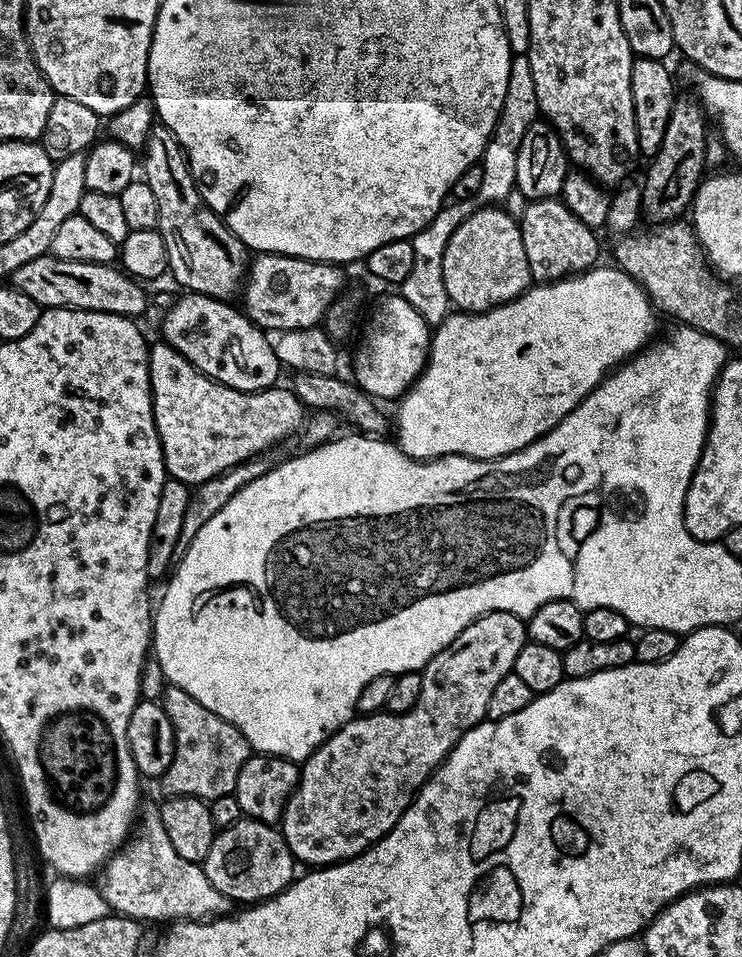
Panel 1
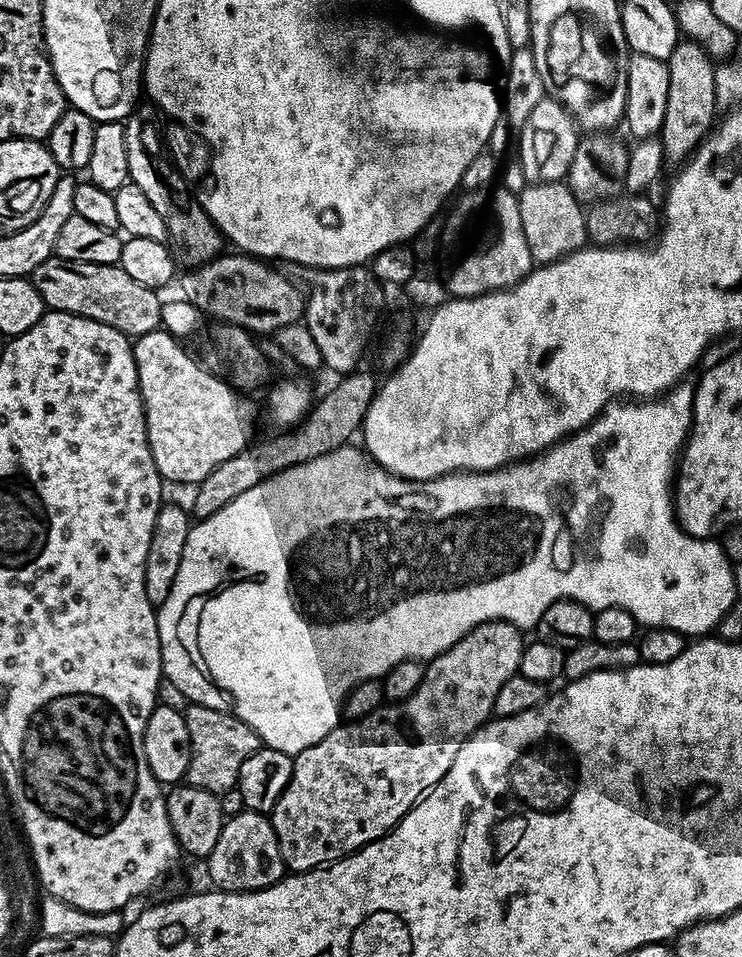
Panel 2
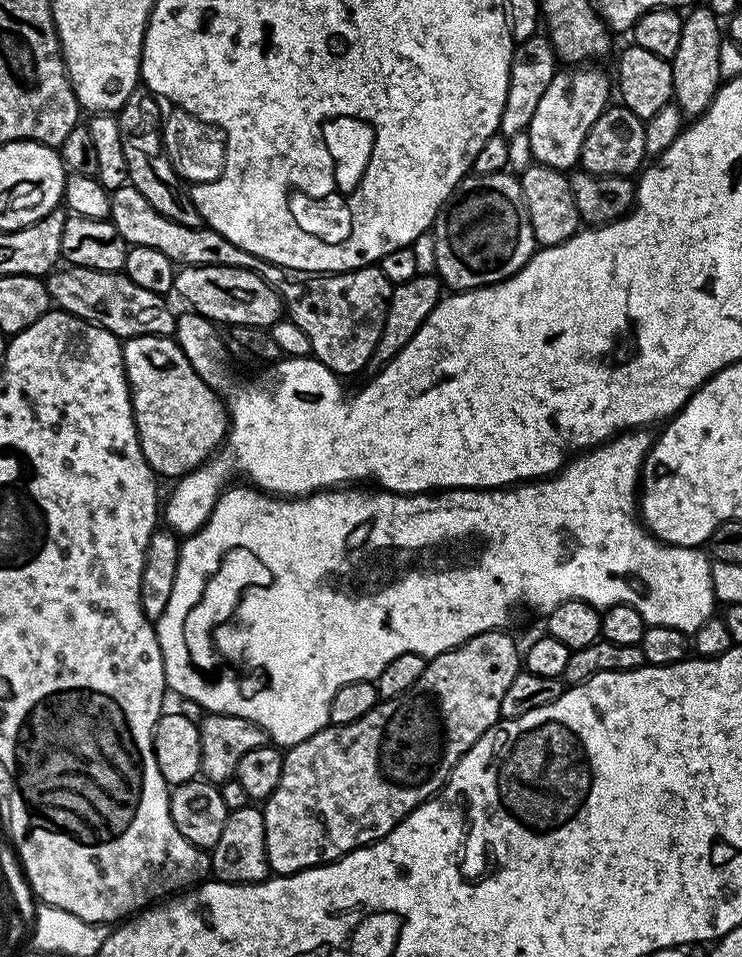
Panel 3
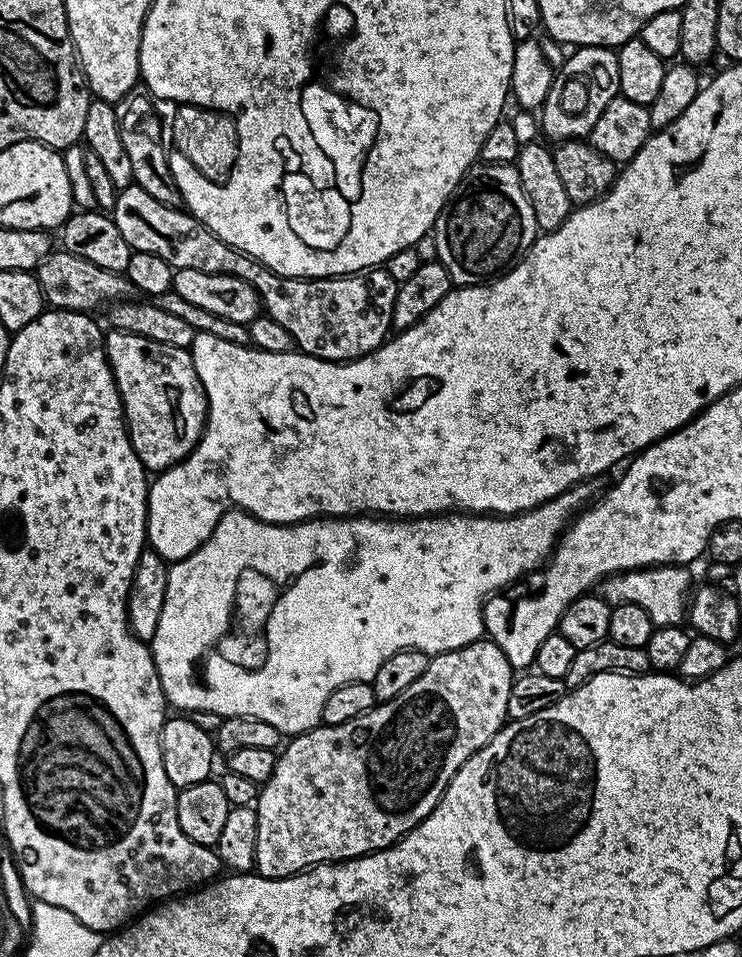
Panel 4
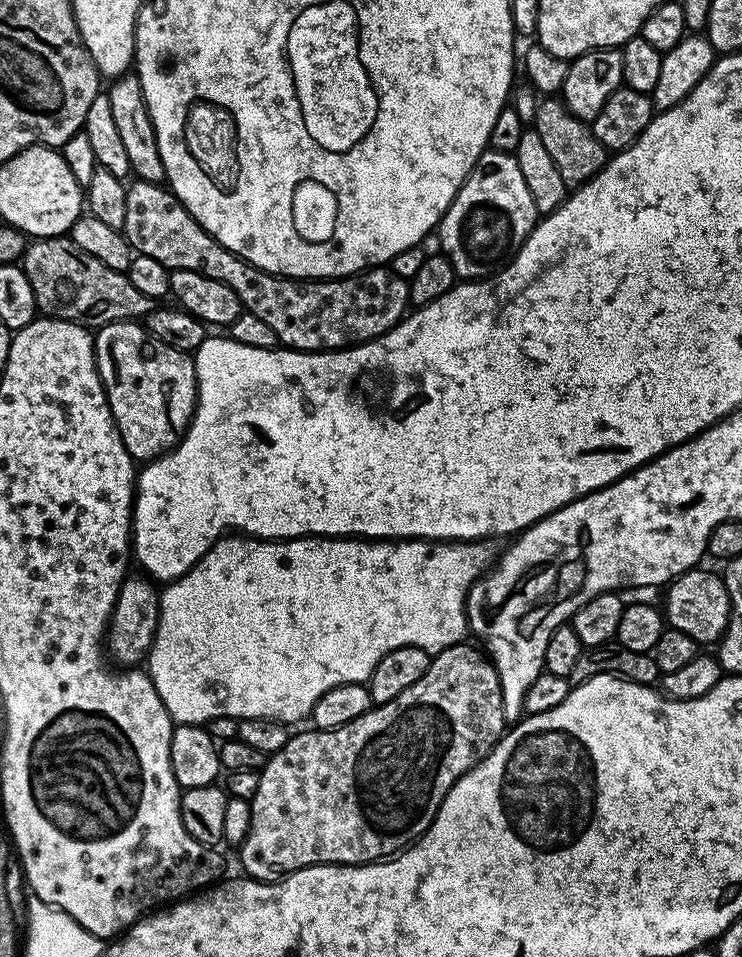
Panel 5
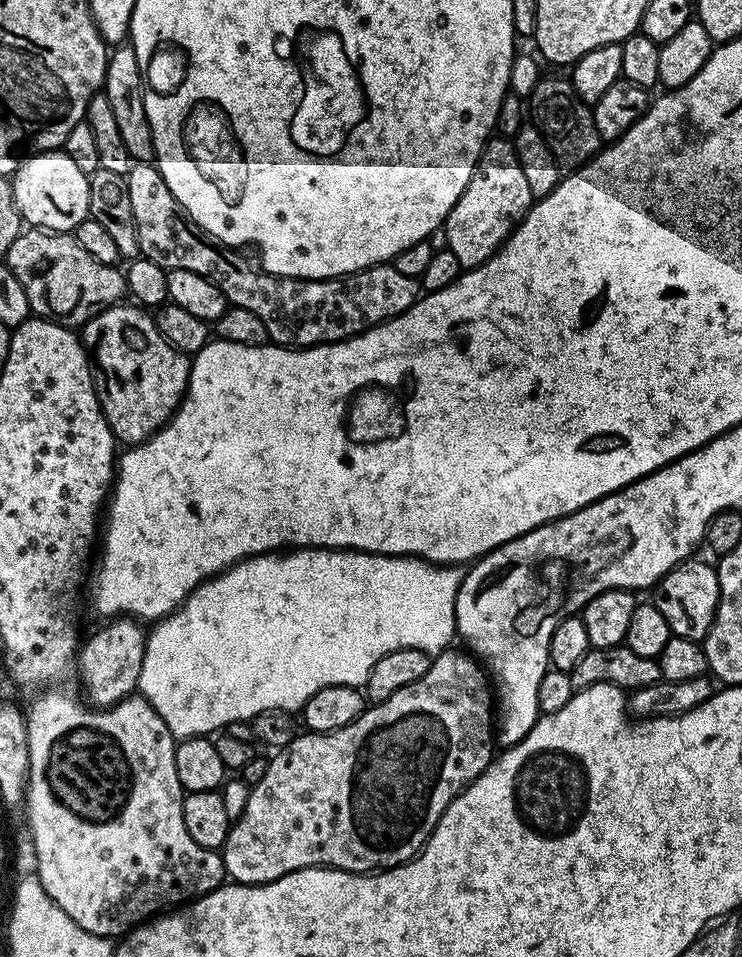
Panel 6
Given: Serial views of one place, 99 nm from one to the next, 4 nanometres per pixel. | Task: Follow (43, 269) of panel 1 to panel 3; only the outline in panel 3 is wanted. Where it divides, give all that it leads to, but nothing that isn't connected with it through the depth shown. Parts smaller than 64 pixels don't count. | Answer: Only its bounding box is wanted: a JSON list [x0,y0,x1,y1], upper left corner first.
[47,266,177,338]

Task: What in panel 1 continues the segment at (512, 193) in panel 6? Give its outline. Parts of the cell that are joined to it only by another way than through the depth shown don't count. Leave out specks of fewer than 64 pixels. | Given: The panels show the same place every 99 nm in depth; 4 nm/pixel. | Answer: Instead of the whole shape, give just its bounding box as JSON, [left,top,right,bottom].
[442,207,533,312]

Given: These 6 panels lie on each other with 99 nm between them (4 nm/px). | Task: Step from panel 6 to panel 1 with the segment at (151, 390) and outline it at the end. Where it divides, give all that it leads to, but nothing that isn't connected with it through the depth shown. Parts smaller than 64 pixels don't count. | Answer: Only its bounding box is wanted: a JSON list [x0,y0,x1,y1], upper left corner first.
[148,342,306,486]

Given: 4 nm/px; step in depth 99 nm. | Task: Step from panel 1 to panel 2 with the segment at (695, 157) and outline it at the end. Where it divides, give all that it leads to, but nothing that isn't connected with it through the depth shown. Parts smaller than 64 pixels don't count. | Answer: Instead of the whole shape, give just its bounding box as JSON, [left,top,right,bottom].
[659,38,718,166]

